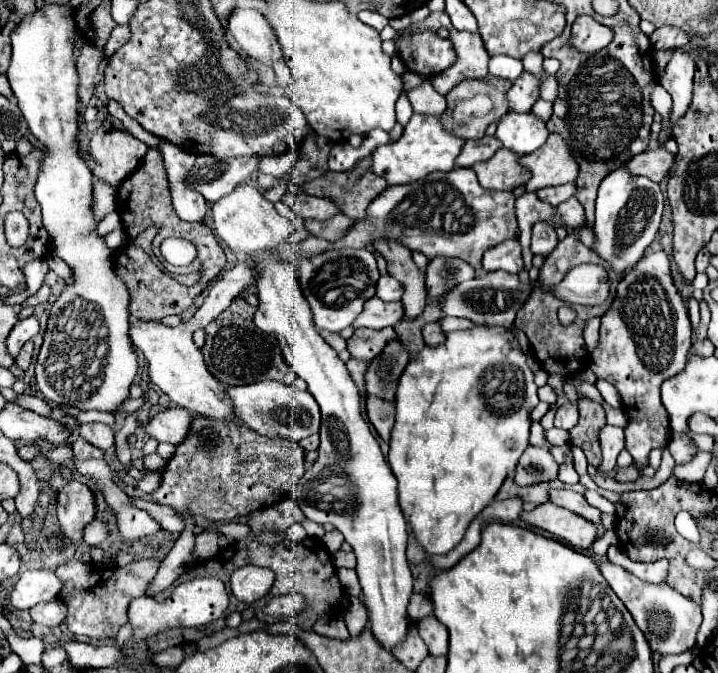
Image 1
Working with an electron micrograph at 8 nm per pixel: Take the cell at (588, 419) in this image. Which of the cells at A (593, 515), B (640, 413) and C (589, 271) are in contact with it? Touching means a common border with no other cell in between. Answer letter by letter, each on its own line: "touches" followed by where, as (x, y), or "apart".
A: apart
B: apart
C: apart

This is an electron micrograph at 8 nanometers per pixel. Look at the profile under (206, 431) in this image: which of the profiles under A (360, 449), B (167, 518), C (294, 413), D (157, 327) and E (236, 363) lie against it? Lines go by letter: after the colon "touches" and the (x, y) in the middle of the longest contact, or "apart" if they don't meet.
A: touches (298, 481)
B: touches (166, 504)
C: touches (266, 436)
D: touches (212, 418)
E: apart

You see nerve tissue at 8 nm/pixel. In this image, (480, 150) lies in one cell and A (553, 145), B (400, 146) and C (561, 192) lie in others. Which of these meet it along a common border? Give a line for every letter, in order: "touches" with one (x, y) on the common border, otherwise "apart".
A: apart
B: touches (458, 154)
C: apart

